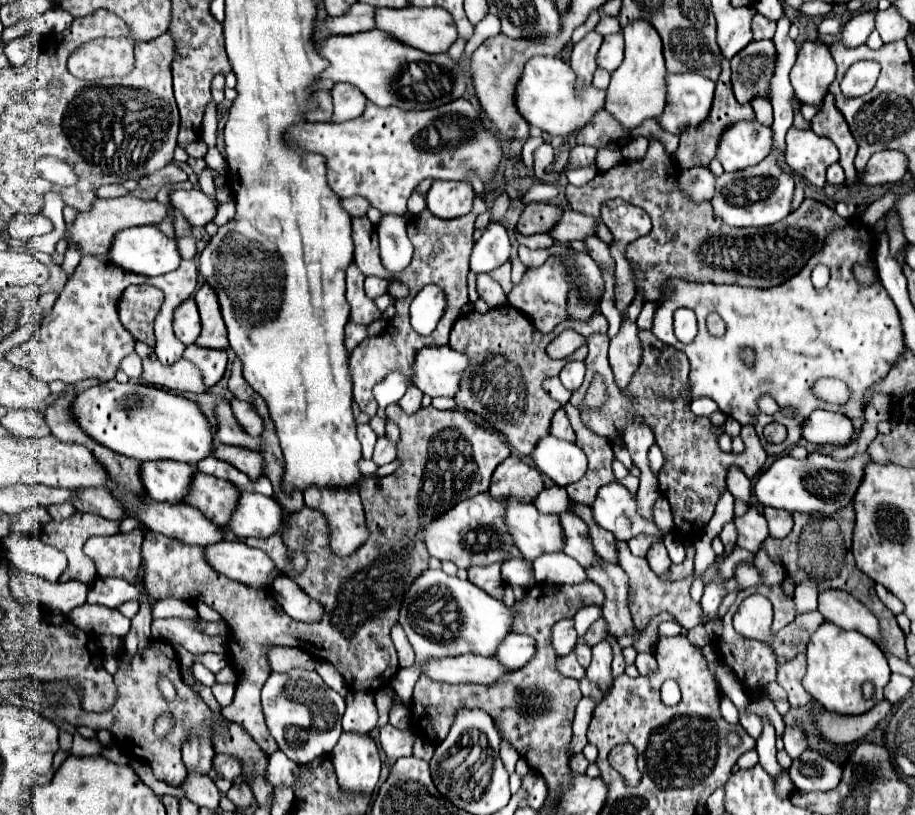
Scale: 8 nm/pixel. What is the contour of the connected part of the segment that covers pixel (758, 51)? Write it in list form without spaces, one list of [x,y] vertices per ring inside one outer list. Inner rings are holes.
[[[770,40],[750,42],[732,58],[732,88],[740,104],[754,96],[768,96],[768,80],[774,68],[774,48]]]

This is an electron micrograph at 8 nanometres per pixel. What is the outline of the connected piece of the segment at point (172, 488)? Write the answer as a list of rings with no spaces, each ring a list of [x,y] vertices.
[[[176,460],[142,462],[140,480],[150,498],[158,502],[182,502],[192,480],[192,466]]]

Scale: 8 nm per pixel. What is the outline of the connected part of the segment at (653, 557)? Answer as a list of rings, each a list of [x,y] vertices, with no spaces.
[[[654,544],[654,546],[648,550],[646,560],[648,560],[648,564],[650,564],[650,568],[652,568],[654,574],[664,576],[664,574],[670,572],[672,562],[670,562],[670,558],[668,558],[668,552],[666,552],[664,544]]]

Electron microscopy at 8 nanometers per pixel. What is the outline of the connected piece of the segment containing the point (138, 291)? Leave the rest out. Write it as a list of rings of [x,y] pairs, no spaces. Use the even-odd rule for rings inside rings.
[[[128,286],[120,298],[120,322],[130,334],[154,346],[154,318],[162,306],[164,294],[154,286]]]

